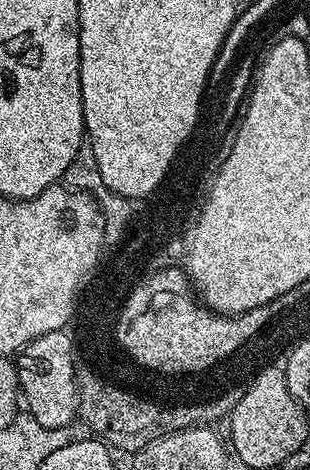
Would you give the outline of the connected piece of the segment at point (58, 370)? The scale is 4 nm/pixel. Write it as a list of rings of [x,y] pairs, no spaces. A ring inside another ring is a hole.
[[[65,329],[48,332],[36,340],[32,340],[16,355],[18,367],[18,389],[25,409],[32,408],[38,421],[46,426],[58,426],[66,422],[73,410],[73,364],[71,363],[70,345],[75,341],[71,335],[66,335]]]

